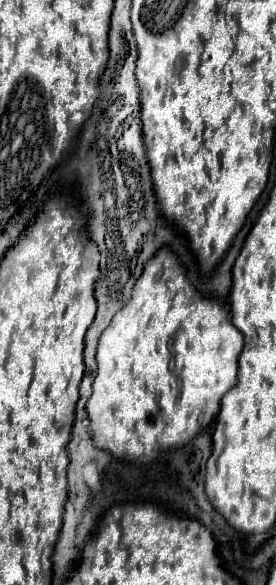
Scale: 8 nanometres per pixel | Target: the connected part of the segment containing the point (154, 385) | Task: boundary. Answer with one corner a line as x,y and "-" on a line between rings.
163,249
159,251
159,255
155,255
155,259
151,259
151,263
147,263
139,283
135,283
135,291
131,301
113,317
111,325
103,331
101,341
99,341
99,351
97,351
97,363
99,363
99,373
95,377
95,385
93,385
93,395
87,401
87,415
89,415
89,433
91,433
91,441
95,447
111,453
115,459
125,461
125,463
141,463
141,465
149,465
155,461
155,457
161,451
175,451
181,449
183,445
187,445
189,441
193,441
205,427
209,427
213,423
213,419
219,413
221,407
221,397
235,387
237,383
237,357
241,353
243,347
243,335
237,331
237,327
231,323
229,317
229,309
227,305
215,301
215,299
205,299
197,293
197,289
187,281
185,277
185,269
181,267
179,259
169,251

